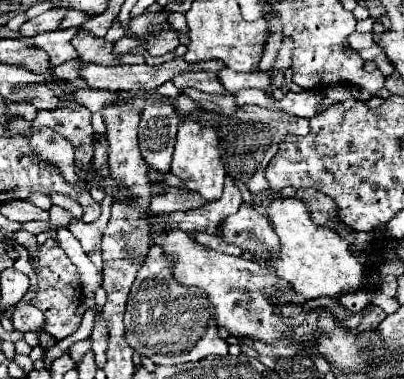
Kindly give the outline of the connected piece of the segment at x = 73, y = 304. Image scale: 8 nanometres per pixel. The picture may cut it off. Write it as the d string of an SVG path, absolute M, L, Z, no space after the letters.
M47 239L43 245L39 245L39 253L37 253L39 261L37 261L37 293L31 299L31 305L35 305L37 309L43 311L45 321L41 325L41 329L45 333L49 333L53 339L61 341L69 335L73 335L83 317L77 313L77 307L81 303L81 285L79 285L79 275L75 265L69 261L69 257L63 253L63 249L57 245L55 239Z

